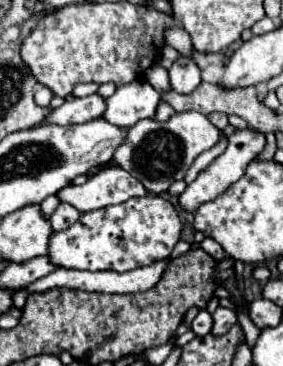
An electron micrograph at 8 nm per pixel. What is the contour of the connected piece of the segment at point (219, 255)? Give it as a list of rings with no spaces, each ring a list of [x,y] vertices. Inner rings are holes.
[[[205,238],[201,244],[193,244],[193,246],[201,246],[215,262],[223,262],[225,258],[227,258],[227,254],[225,254],[225,250],[213,240],[213,238]]]

